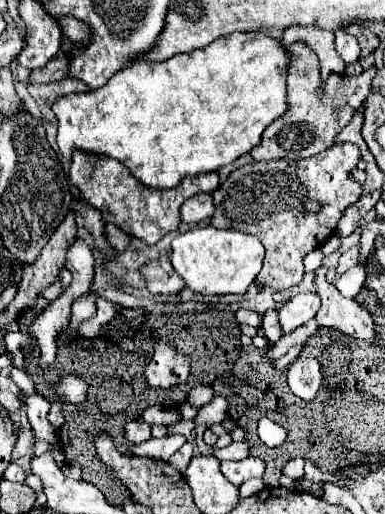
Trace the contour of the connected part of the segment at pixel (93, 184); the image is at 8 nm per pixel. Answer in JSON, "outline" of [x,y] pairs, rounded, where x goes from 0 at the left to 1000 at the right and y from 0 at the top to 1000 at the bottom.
{"outline":[[[195,292],[184,304],[184,350],[205,366],[210,381],[242,401],[262,409],[262,420],[273,432],[288,432],[299,440],[314,440],[330,455],[377,467],[382,475],[413,471],[429,455],[455,451],[470,424],[465,424],[465,405],[470,397],[517,374],[553,374],[569,362],[569,342],[564,335],[532,335],[512,342],[481,342],[470,362],[449,370],[397,370],[377,366],[340,335],[299,307],[283,304],[252,304],[252,300],[226,300],[210,292]]]}

